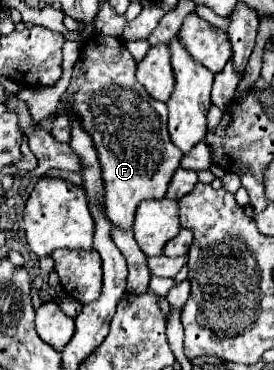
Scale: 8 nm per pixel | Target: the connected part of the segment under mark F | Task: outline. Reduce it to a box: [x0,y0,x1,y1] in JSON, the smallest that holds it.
[58,33,182,227]

